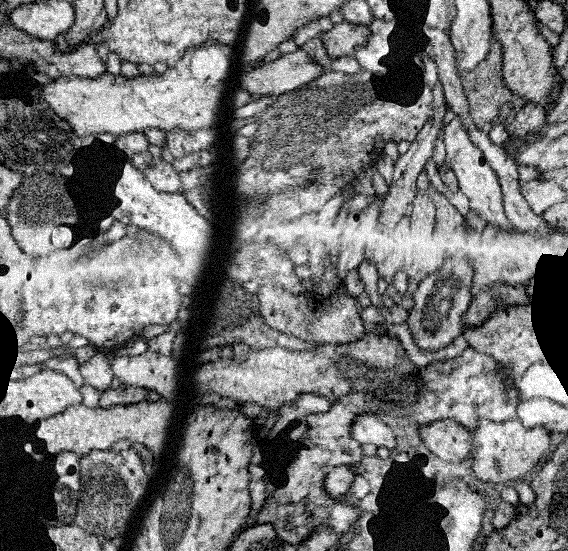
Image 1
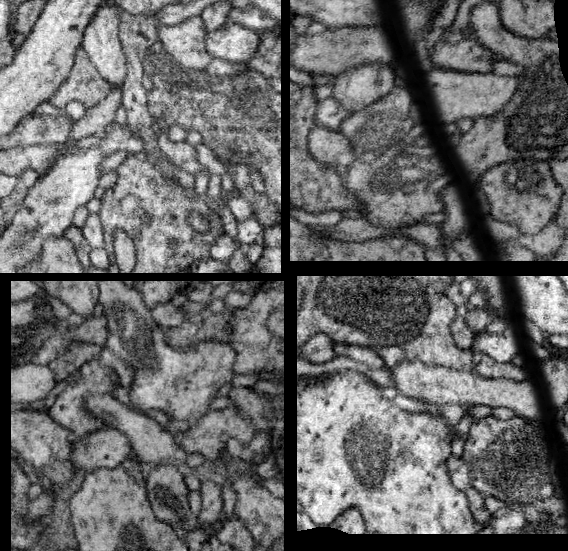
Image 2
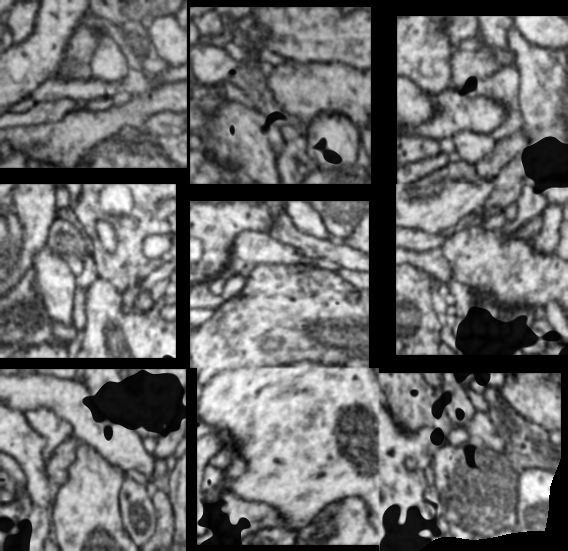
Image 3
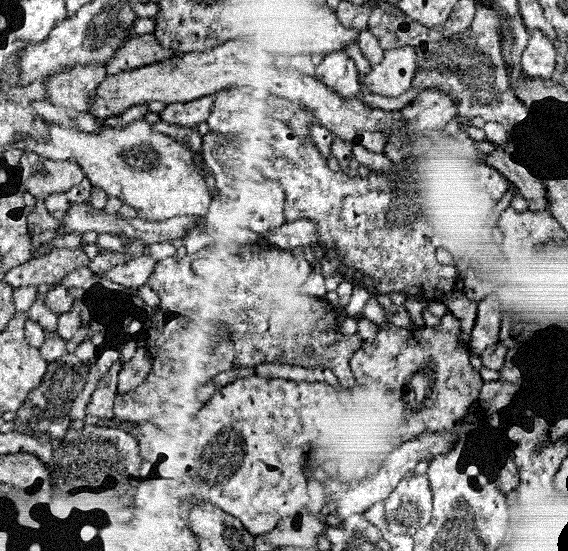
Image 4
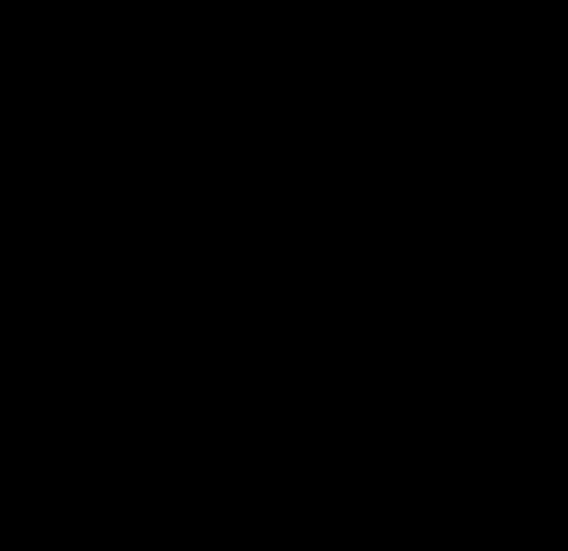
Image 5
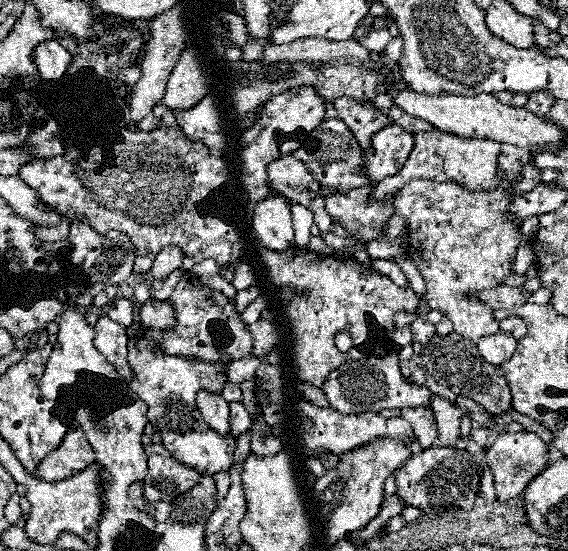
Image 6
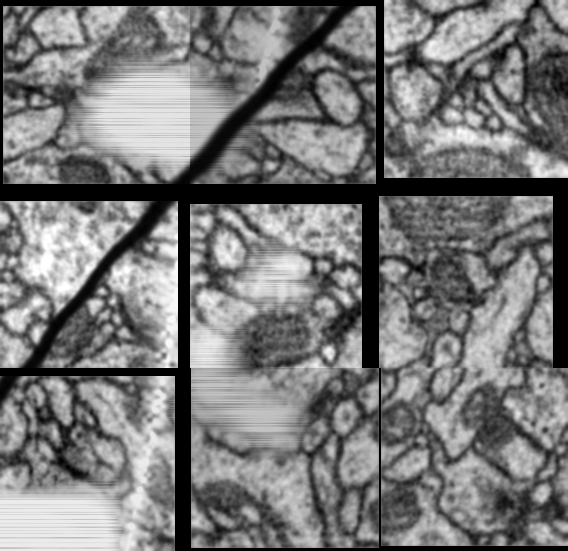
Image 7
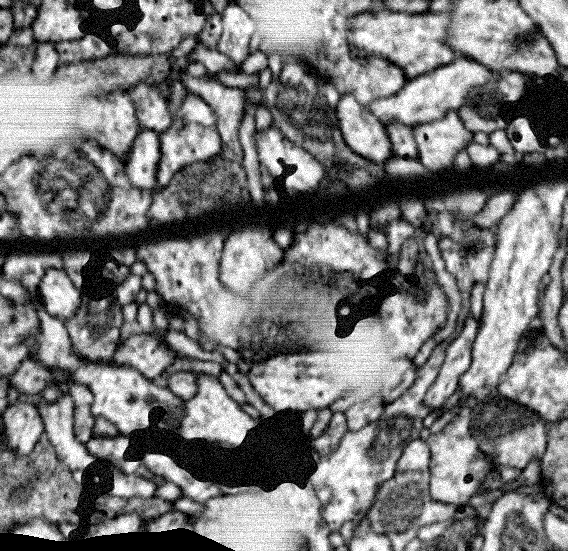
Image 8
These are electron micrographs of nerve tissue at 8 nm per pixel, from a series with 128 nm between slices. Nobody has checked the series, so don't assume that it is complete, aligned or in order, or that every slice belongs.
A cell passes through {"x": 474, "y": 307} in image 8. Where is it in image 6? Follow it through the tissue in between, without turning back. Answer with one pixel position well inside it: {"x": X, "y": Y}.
{"x": 104, "y": 300}

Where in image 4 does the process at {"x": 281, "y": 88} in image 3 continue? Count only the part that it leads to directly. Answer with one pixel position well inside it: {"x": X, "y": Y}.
{"x": 183, "y": 77}

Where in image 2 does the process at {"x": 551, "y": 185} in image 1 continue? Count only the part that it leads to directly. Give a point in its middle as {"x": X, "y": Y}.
{"x": 0, "y": 186}

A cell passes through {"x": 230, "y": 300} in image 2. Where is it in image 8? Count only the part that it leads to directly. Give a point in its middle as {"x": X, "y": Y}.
{"x": 406, "y": 330}

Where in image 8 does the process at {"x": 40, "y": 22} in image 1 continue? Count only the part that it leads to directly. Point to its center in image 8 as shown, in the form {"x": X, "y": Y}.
{"x": 56, "y": 21}

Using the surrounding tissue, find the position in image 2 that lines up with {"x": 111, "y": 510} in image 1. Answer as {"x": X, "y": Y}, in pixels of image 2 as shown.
{"x": 511, "y": 476}

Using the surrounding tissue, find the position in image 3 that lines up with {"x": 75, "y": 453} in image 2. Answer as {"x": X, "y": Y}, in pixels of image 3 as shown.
{"x": 58, "y": 460}

